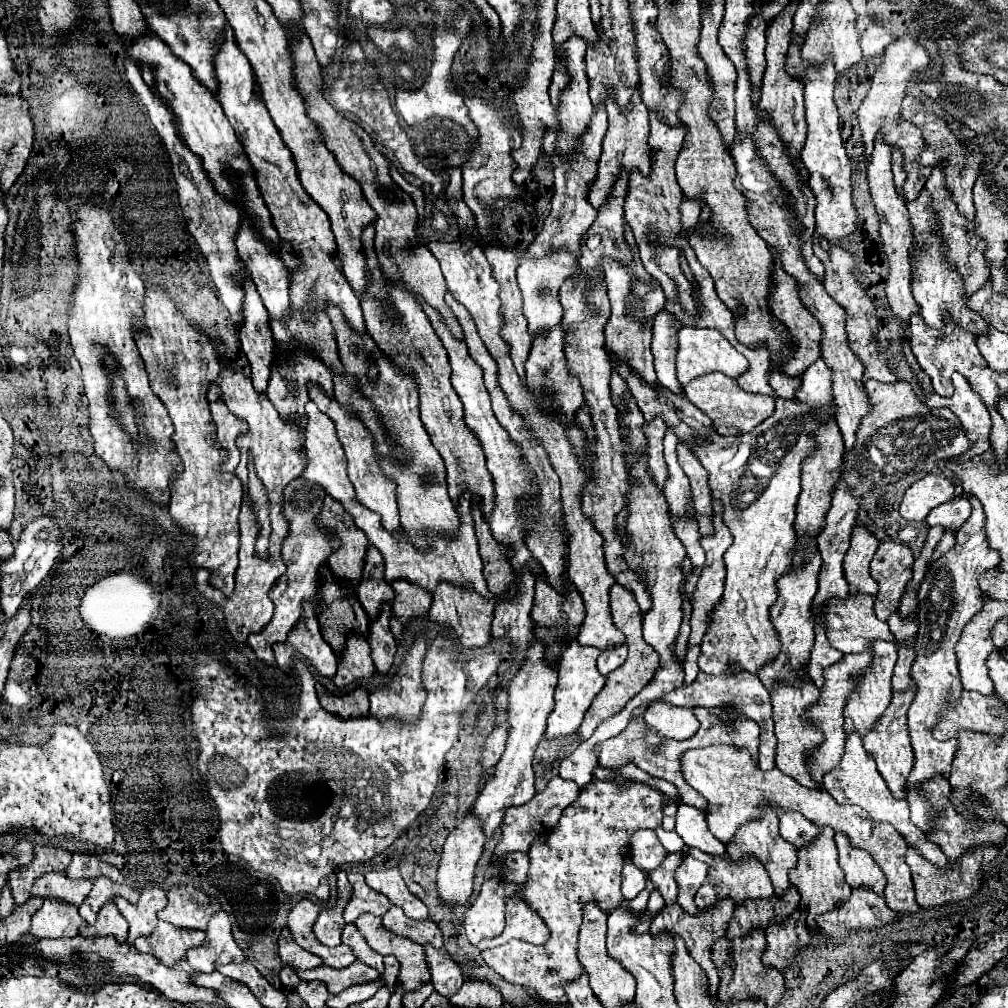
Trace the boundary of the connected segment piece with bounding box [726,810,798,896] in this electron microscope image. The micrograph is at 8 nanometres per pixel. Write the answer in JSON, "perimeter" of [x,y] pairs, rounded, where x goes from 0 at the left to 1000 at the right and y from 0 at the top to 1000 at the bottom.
{"perimeter":[[[758,804],[756,812],[740,817],[738,821],[734,821],[734,825],[730,827],[730,833],[728,837],[720,839],[722,841],[723,850],[731,855],[742,849],[748,849],[762,865],[766,877],[768,877],[768,883],[770,883],[770,889],[778,889],[778,885],[784,881],[784,873],[782,873],[782,867],[786,861],[790,861],[792,857],[792,851],[790,851],[790,841],[776,833],[774,831],[774,825],[772,825],[772,810],[768,808],[768,804]]]}

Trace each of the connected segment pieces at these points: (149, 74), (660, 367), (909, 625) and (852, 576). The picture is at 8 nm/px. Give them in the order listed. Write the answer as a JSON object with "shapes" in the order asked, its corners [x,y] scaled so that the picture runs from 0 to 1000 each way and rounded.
{"shapes":[[[[133,60],[133,63],[139,67],[139,73],[141,73],[143,81],[151,87],[153,95],[155,95],[155,97],[159,97],[159,95],[157,95],[157,89],[155,89],[155,65],[145,63],[145,62],[135,62],[135,60]]],[[[659,308],[653,310],[649,315],[647,325],[647,351],[649,351],[649,367],[653,373],[655,383],[665,387],[671,393],[677,393],[677,383],[671,377],[671,347],[673,347],[673,323],[677,323],[675,317],[669,317]]],[[[887,607],[887,609],[881,613],[881,619],[883,619],[885,627],[887,627],[887,623],[889,623],[889,637],[891,637],[891,639],[895,639],[895,637],[905,639],[905,635],[907,635],[907,627],[911,625],[907,617],[901,617],[901,615],[893,613],[891,607]]],[[[851,522],[845,530],[845,540],[837,554],[837,571],[839,571],[839,577],[843,579],[845,589],[869,591],[871,579],[861,567],[863,565],[861,560],[869,544],[871,544],[871,536],[859,524]]]]}

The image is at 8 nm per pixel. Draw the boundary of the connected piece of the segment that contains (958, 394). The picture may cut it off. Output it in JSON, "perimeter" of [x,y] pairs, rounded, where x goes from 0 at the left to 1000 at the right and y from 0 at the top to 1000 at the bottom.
{"perimeter":[[[952,369],[944,371],[944,381],[946,381],[946,391],[944,393],[931,393],[925,391],[917,397],[921,403],[940,403],[954,419],[956,427],[960,427],[962,437],[966,437],[964,446],[956,448],[950,456],[962,456],[964,452],[976,450],[982,444],[982,427],[984,427],[984,417],[978,401],[972,397],[970,389],[964,387],[960,377],[952,373]]]}

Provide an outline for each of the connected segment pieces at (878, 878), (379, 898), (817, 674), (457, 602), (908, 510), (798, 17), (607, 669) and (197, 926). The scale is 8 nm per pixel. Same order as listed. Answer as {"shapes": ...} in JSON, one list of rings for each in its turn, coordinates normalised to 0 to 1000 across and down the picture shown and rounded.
{"shapes":[[[[827,829],[831,843],[831,857],[839,867],[839,875],[845,881],[861,881],[871,889],[877,889],[879,871],[871,857],[861,849],[861,845],[845,841],[839,829]]],[[[345,867],[345,873],[349,877],[349,891],[347,891],[345,899],[341,901],[343,915],[351,915],[357,907],[363,907],[363,905],[379,911],[387,903],[389,895],[381,887],[369,883],[363,877],[361,867]]],[[[808,613],[808,627],[810,627],[810,637],[808,637],[804,659],[802,659],[802,671],[810,679],[810,683],[815,685],[817,677],[819,677],[817,675],[817,663],[833,657],[837,653],[837,647],[825,643],[821,639],[819,623],[817,623],[817,617],[813,613]]],[[[438,579],[437,583],[433,583],[429,605],[425,609],[427,619],[446,623],[450,627],[452,635],[456,637],[456,641],[460,641],[460,643],[478,643],[484,639],[488,613],[490,613],[490,595],[484,597],[478,591],[472,591],[472,587],[468,587],[468,585],[450,583],[446,579]]],[[[917,472],[907,478],[893,500],[893,510],[902,518],[914,518],[925,504],[943,496],[946,482],[937,472]]],[[[802,2],[802,4],[796,4],[796,8],[792,8],[792,12],[788,14],[788,36],[792,38],[792,34],[794,34],[794,38],[798,36],[800,38],[800,34],[802,34],[802,30],[804,30],[804,24],[806,24],[806,16],[810,14],[810,2]]],[[[615,641],[615,643],[609,643],[609,645],[599,645],[593,651],[593,665],[595,665],[597,671],[603,671],[619,655],[621,655],[621,641]]],[[[181,877],[167,885],[167,899],[159,903],[157,911],[181,923],[204,923],[216,903],[216,895],[208,893],[190,877]]]]}

